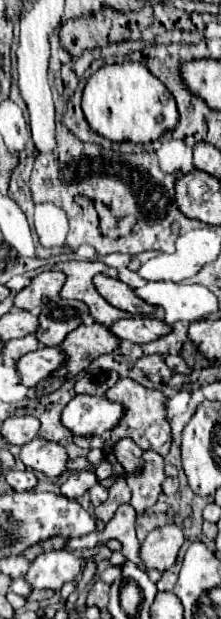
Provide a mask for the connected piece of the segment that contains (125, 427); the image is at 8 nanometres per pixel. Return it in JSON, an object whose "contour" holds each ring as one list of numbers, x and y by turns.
{"contour":[[122,378,116,386,112,386,108,392,106,392,106,398,112,400,112,402,120,402,122,406,126,406,128,414,124,414,124,422,120,422,120,426,116,426,116,430,112,430,112,436,110,440,106,442,106,448,104,452,110,452,112,450,112,444,116,440,120,440,122,436,130,436,142,450,150,450,150,444,146,440,146,434,144,430,150,426,150,424,158,424,166,434,170,434,170,422,166,418,166,396,160,392,160,390,150,390,150,388,144,388,142,384,130,380,130,378]]}

